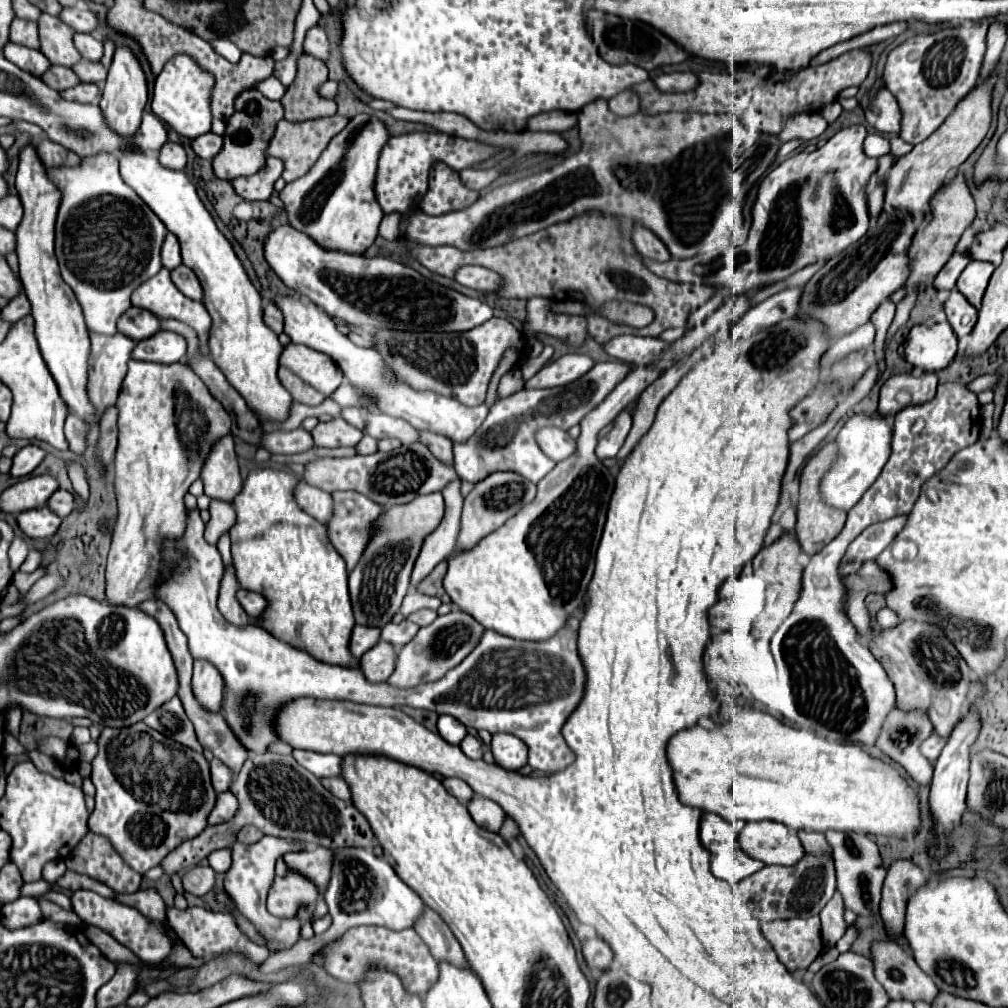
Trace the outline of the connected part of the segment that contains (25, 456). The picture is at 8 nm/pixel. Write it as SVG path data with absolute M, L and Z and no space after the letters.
M27 445L27 447L19 449L17 455L13 457L11 475L13 475L13 477L29 475L43 459L45 459L45 451L43 451L41 447L37 447L37 445Z

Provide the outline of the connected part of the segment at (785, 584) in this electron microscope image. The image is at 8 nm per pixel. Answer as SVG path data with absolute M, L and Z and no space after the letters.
M787 531L787 535L781 535L775 543L763 547L753 559L755 573L761 573L767 583L767 605L753 627L753 633L757 639L769 639L777 631L777 627L783 623L783 619L791 613L791 609L795 607L795 601L799 599L801 575L803 575L803 567L797 561L799 553L801 553L801 547L797 543L795 533Z

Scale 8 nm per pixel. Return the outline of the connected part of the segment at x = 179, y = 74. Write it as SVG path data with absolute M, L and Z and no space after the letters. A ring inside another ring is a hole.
M179 53L179 55L171 57L165 63L163 71L157 75L155 87L153 87L151 109L159 119L163 119L169 127L173 127L179 135L195 139L195 137L211 131L213 89L215 89L215 77L209 71L205 71L203 67L199 67L199 63L195 63L195 59Z

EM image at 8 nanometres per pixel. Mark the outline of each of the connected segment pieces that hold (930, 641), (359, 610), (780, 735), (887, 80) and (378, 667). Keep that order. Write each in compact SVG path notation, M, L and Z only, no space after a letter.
M903 621L895 629L877 633L869 647L873 655L883 661L887 675L891 675L891 681L897 687L899 707L925 709L931 717L935 733L939 737L947 737L955 725L955 719L959 719L959 711L969 705L965 697L967 685L971 681L971 671L967 663L963 663L963 657L947 641L943 631L927 623Z
M441 493L421 495L407 505L387 509L387 515L383 515L383 535L375 535L375 541L367 547L355 571L349 573L349 595L357 625L381 629L393 619L403 603L403 597L407 595L411 569L419 555L421 543L431 531L437 529L443 511L445 505Z
M735 709L731 713L731 719L723 725L719 725L713 731L699 727L691 727L691 731L679 731L679 735L675 735L675 739L671 739L671 747L667 751L667 757L671 757L671 767L675 769L675 787L679 787L679 799L683 799L683 803L691 805L691 807L699 807L701 811L711 811L721 815L727 821L735 821L735 819L743 819L743 821L761 821L761 819L769 819L769 821L779 821L787 827L791 827L793 831L819 831L825 833L829 829L833 831L855 831L861 835L875 835L875 837L891 837L891 839L899 839L899 841L909 841L915 839L921 833L921 817L919 817L919 795L917 791L885 761L871 757L867 751L863 751L859 745L847 745L847 743L837 743L837 741L827 741L817 737L811 731L805 729L795 729L789 727L785 723L781 723L779 719L771 717L765 711L757 711L757 709Z
M985 19L983 23L961 23L959 27L947 27L935 35L909 37L887 55L881 79L899 103L901 139L911 145L925 141L953 113L955 105L967 95L967 91L975 87L985 51L987 27L989 21Z
M379 641L375 647L371 647L361 659L359 659L359 669L367 677L369 683L381 683L385 681L391 671L395 669L395 649L393 645Z

